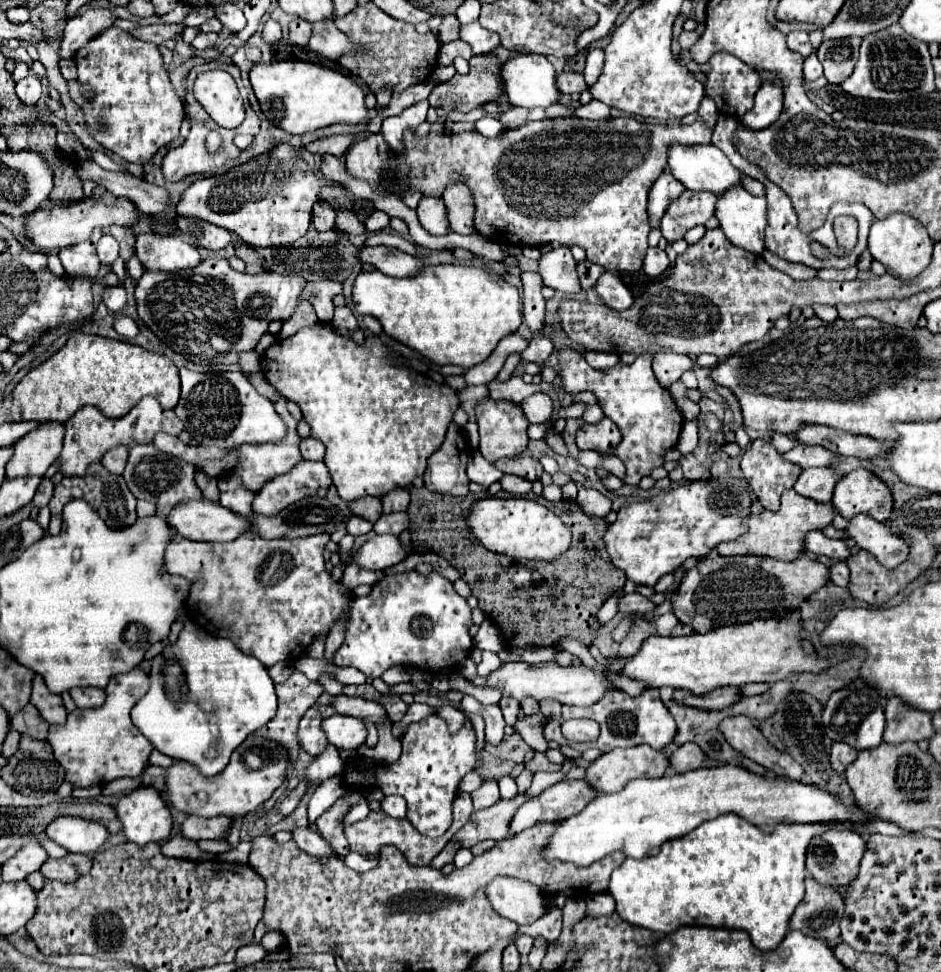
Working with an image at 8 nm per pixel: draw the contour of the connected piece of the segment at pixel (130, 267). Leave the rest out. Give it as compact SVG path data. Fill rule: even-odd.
M135 255L132 256L129 260L125 261L125 266L127 272L129 275L131 275L133 280L138 281L141 278L144 268Z

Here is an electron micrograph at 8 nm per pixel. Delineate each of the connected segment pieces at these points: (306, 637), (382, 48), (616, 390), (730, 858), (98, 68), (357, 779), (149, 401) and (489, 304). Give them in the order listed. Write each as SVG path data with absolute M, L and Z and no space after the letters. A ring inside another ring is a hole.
M243 533L229 543L199 543L175 535L165 547L163 571L185 577L191 583L185 611L195 625L215 637L231 639L237 649L257 657L265 667L279 661L293 663L307 653L309 643L329 629L351 601L349 595L345 597L343 593L343 585L333 581L325 571L323 549L327 541L327 533L283 541L263 541L255 537L255 533Z
M373 1L367 5L359 5L351 13L343 17L335 17L335 27L341 29L351 37L355 43L363 43L363 53L353 53L351 57L341 57L339 63L353 75L357 75L361 81L369 85L369 89L377 97L377 109L385 109L391 101L391 91L385 89L387 83L393 85L393 91L405 91L413 85L419 85L429 79L433 69L437 67L437 39L427 33L419 35L413 25L397 21L383 13Z
M563 347L559 355L559 375L561 375L563 389L569 393L593 391L605 415L621 427L623 441L609 453L615 453L621 457L621 461L627 467L627 475L623 483L633 483L633 485L639 483L641 477L649 475L653 467L663 465L663 453L677 445L681 425L683 425L683 415L681 411L677 411L677 405L669 389L661 387L653 375L651 359L653 355L645 353L645 355L639 355L633 365L619 363L617 367L599 371L589 367L587 361L579 353L571 351L569 347Z
M725 813L711 821L705 821L695 831L665 841L661 851L653 857L645 859L625 859L611 875L607 893L613 895L617 903L617 913L631 925L647 927L657 933L671 933L681 925L705 925L705 927L723 927L723 929L743 929L751 935L753 945L759 951L771 951L783 941L787 933L789 919L803 899L805 887L805 851L809 839L813 835L825 833L827 829L849 829L865 837L867 833L883 833L883 835L907 835L897 825L885 823L881 819L865 819L857 825L853 823L779 823L771 833L765 833L757 825L751 825L747 819Z
M117 27L105 29L97 37L89 39L77 53L75 53L75 65L77 65L77 85L89 85L93 89L93 99L77 101L77 105L85 113L85 121L89 127L89 133L109 151L119 155L121 159L129 163L147 163L155 151L169 141L173 141L179 135L181 121L185 119L185 107L181 97L175 93L169 73L163 65L163 55L159 53L159 47L155 43L139 41L131 33L121 31Z
M429 715L405 727L401 745L401 757L389 765L365 765L349 759L341 773L343 783L349 789L379 789L385 797L401 795L407 801L407 819L411 819L413 827L435 839L449 829L451 805L459 793L459 783L475 767L475 731L463 725L457 733L451 733L445 719Z
M143 397L125 417L121 419L109 419L95 407L81 407L67 423L65 423L65 439L63 449L57 459L59 471L65 477L83 477L87 465L99 463L103 453L107 453L111 447L125 445L133 447L139 443L151 443L151 437L159 431L179 435L183 431L183 423L179 417L175 417L173 411L165 411L153 397Z
M427 265L419 277L395 279L381 271L361 271L353 285L353 303L359 315L371 315L379 319L387 337L419 351L423 357L437 365L459 365L469 369L485 361L495 345L517 331L523 321L521 297L515 285L503 277L489 273L481 267L469 265Z

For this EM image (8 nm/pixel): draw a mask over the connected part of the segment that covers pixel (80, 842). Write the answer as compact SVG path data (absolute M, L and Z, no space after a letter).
M59 817L45 829L45 833L67 853L83 855L95 853L109 835L109 831L103 825L77 817Z

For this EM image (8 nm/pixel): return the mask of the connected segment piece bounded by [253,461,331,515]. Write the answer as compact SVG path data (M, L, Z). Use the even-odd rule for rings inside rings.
M301 461L291 473L267 481L253 501L253 511L259 515L275 515L279 509L307 495L325 497L329 485L331 477L323 461Z

